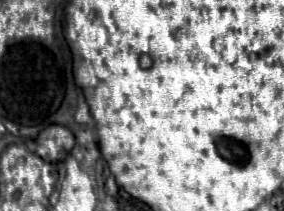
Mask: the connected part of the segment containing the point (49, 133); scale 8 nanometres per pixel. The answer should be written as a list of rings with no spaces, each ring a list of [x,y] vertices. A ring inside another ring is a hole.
[[[50,125],[44,131],[40,131],[36,139],[36,153],[48,161],[58,163],[62,161],[74,147],[74,135],[62,127],[62,125]]]

